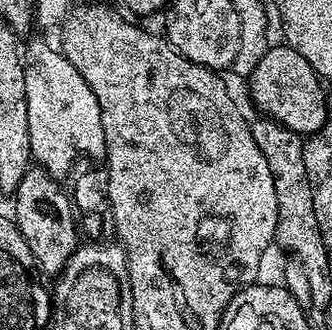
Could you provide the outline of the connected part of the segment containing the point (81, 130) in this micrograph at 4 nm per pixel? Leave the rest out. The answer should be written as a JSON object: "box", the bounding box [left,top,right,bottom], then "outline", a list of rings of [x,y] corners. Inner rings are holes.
{"box":[24,41,105,177],"outline":[[[44,41],[32,42],[24,51],[24,93],[28,97],[28,141],[33,162],[49,175],[66,177],[80,156],[98,161],[105,156],[104,125],[100,121],[100,105],[96,93],[76,73],[76,65],[62,55],[57,46],[49,47]]]}

